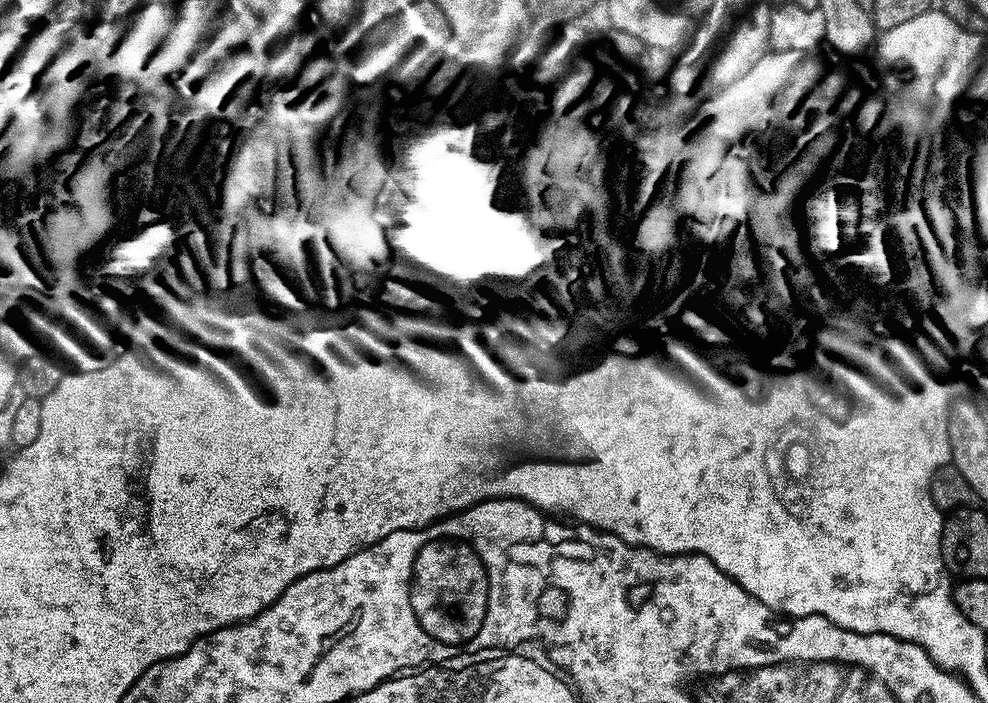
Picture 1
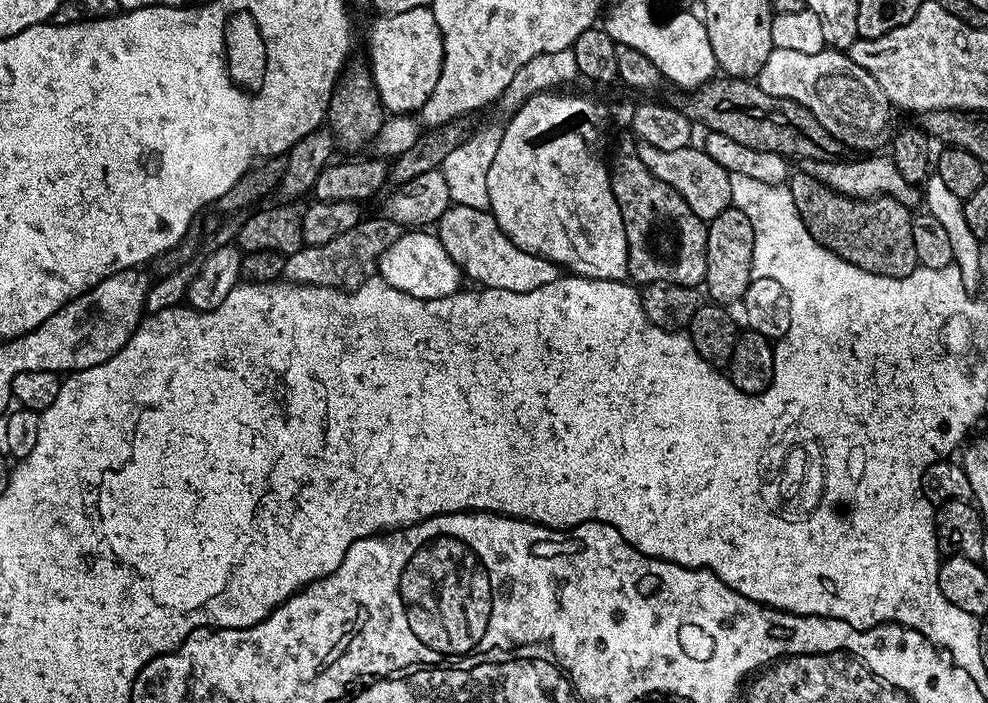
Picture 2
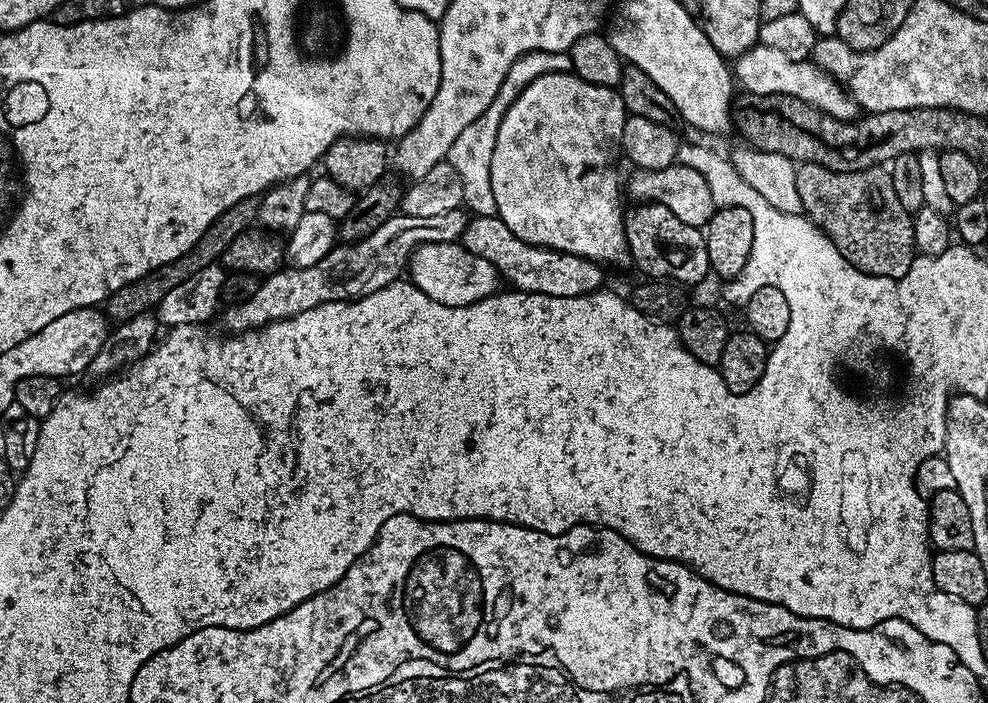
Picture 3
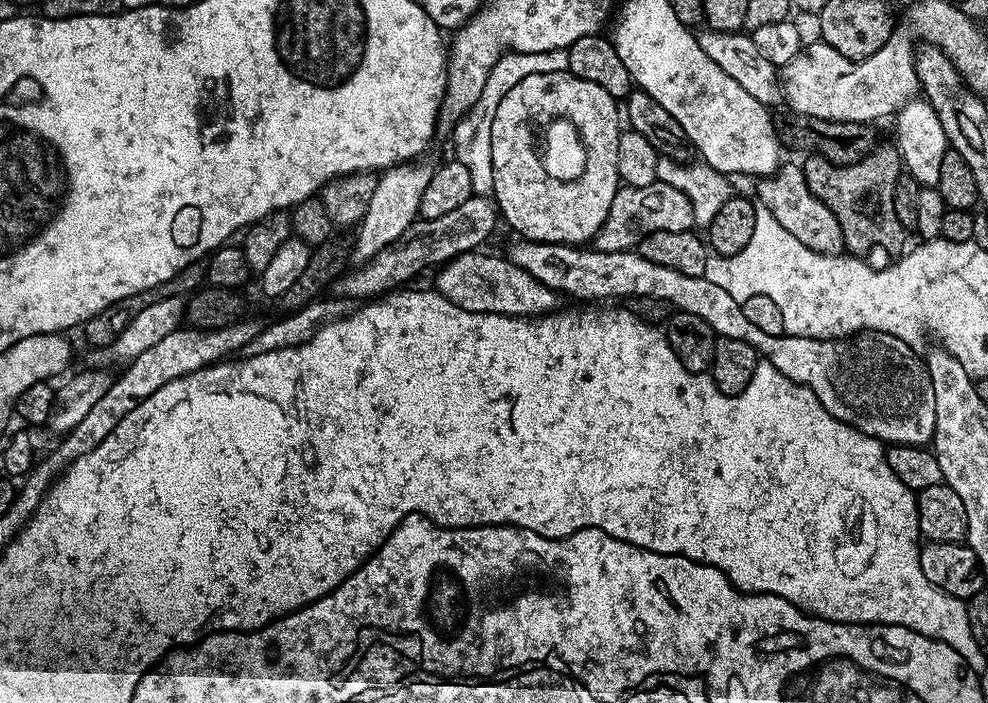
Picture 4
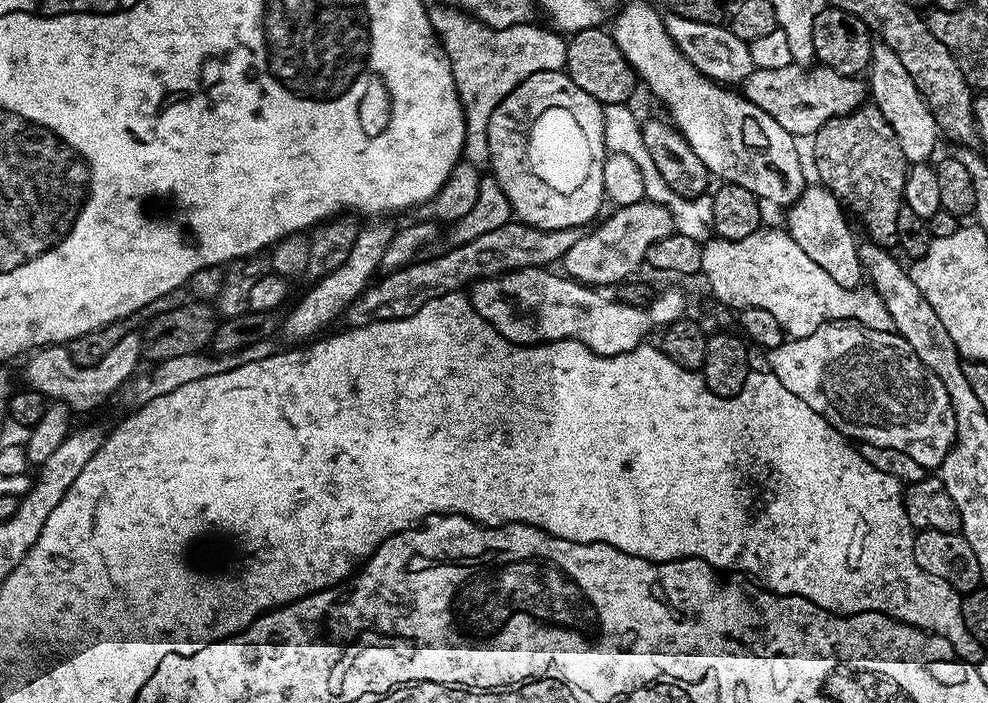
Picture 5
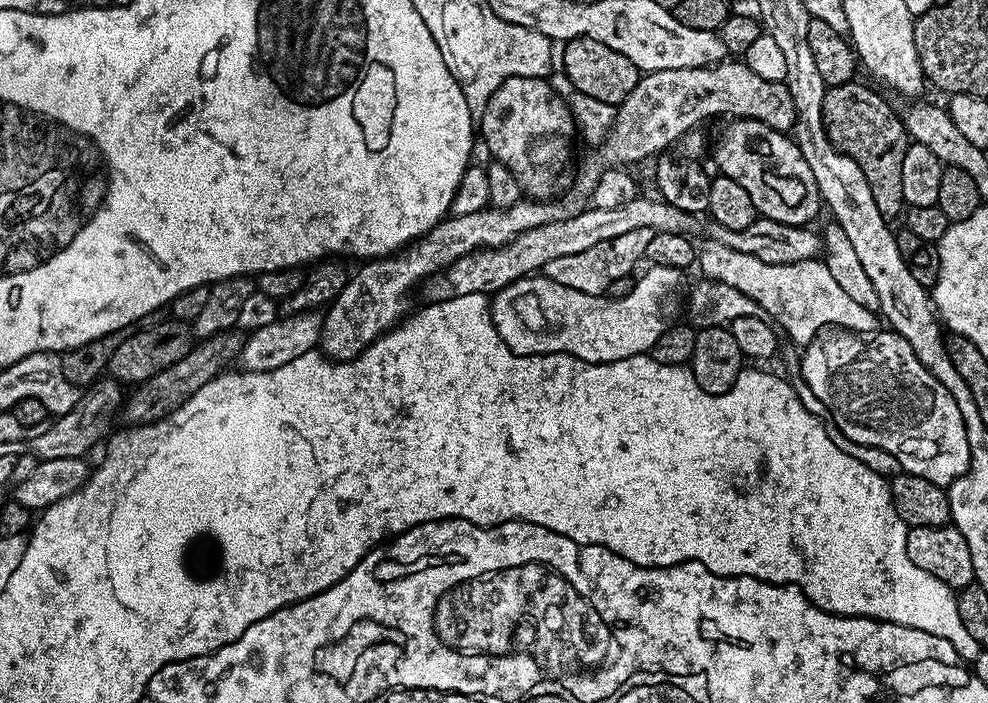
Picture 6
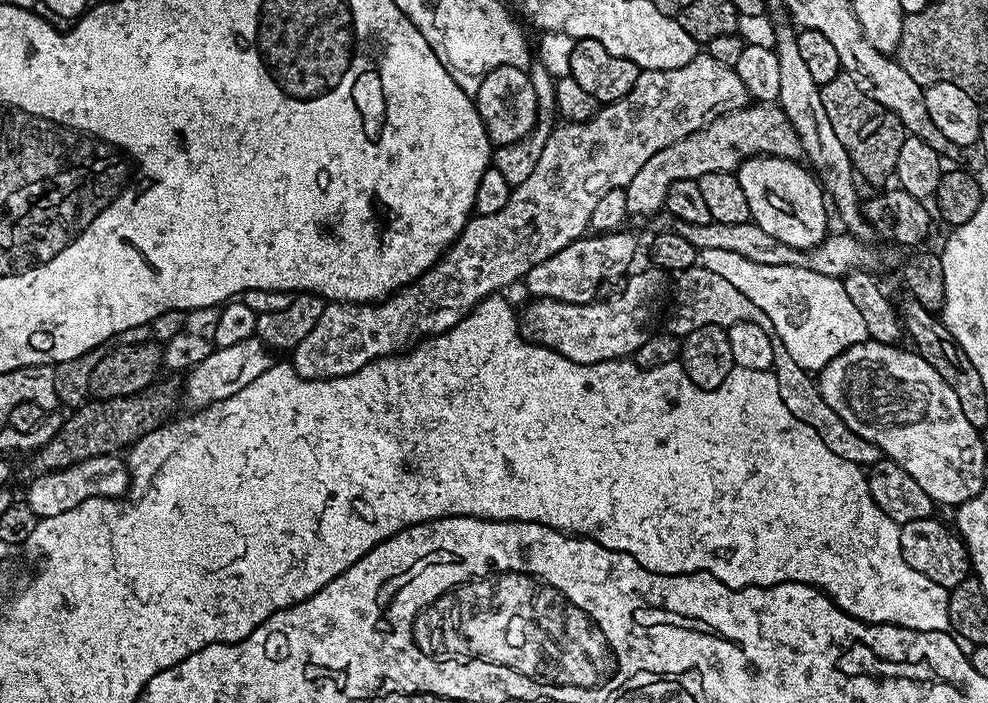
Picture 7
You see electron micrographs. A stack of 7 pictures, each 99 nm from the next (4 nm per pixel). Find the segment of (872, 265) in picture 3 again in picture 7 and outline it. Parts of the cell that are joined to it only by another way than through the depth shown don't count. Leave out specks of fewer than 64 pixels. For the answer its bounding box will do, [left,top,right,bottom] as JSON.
[820,74,905,185]

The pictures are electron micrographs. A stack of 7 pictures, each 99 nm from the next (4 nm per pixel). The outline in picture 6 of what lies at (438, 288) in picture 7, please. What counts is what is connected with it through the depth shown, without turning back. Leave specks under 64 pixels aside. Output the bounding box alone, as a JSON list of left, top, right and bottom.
[319,58,796,362]

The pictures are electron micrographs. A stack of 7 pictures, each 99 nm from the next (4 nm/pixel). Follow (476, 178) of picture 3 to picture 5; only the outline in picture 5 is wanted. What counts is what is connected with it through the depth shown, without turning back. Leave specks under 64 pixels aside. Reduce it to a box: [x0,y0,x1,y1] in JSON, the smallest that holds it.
[428,8,568,166]

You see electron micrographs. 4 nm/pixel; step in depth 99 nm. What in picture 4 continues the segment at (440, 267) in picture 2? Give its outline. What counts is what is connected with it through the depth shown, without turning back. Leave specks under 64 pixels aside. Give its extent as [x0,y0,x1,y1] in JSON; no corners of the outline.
[435,251,557,318]

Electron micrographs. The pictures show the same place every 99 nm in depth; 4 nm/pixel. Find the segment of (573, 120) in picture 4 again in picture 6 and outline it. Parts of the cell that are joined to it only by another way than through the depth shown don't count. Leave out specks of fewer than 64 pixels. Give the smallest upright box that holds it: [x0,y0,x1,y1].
[478,76,570,198]

